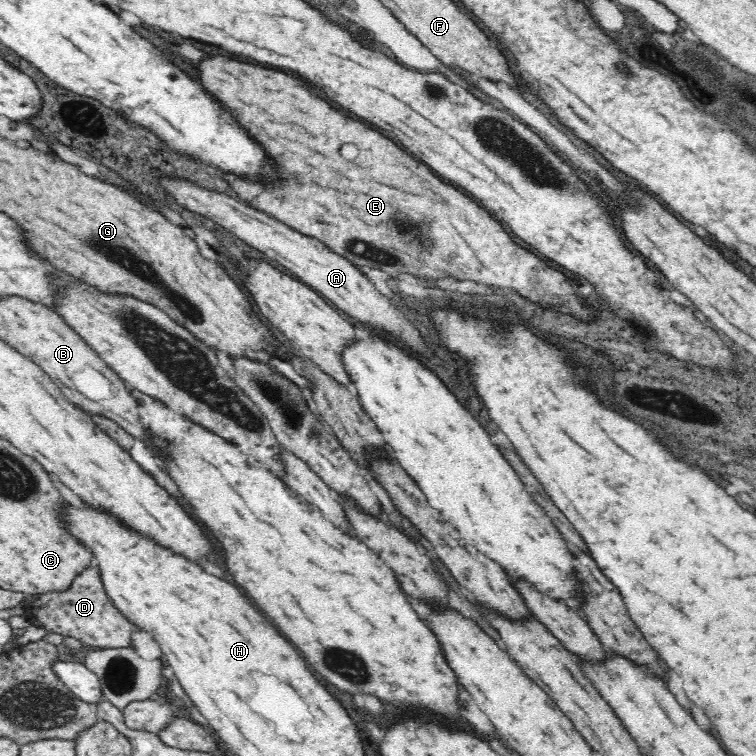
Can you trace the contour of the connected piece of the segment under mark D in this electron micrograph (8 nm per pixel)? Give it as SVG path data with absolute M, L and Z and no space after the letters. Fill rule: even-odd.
M86 568L72 580L72 586L68 586L66 590L24 595L22 608L25 616L33 623L43 626L48 633L72 636L84 645L97 646L99 649L130 647L130 636L138 630L118 612L110 597L106 596L98 568Z

